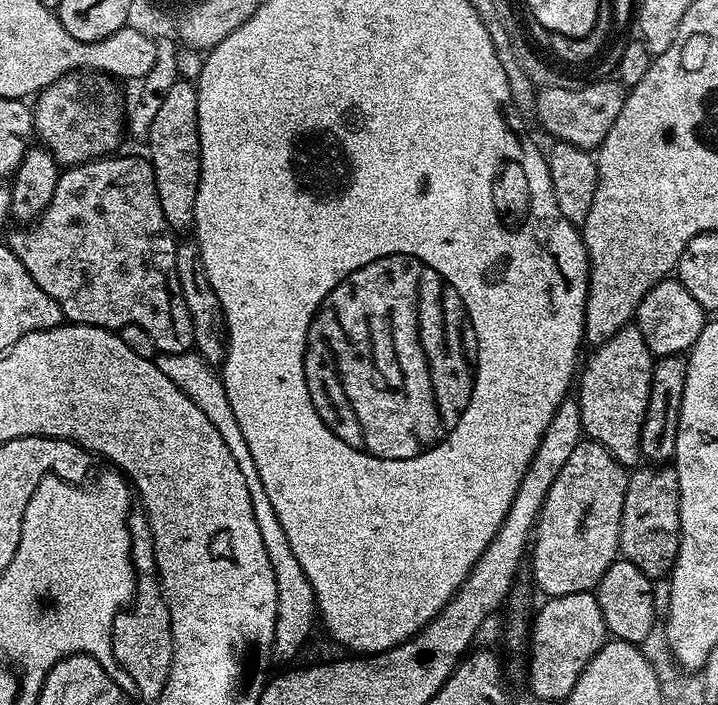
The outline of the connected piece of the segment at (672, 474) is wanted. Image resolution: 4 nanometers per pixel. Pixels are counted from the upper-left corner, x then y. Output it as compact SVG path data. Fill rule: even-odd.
M640 466L629 475L622 518L620 519L620 551L619 555L630 561L642 574L667 577L676 565L676 555L680 549L680 491L676 469L672 466Z

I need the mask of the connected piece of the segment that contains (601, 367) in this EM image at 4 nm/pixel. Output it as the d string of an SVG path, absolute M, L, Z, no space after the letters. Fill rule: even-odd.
M635 326L620 328L604 344L595 345L593 352L596 353L578 376L583 435L601 444L625 469L635 469L642 460L640 435L650 398L654 357L646 346L646 338Z

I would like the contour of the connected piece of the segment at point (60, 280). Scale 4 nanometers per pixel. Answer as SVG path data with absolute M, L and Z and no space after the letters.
M120 155L65 167L60 173L54 198L50 198L50 206L46 206L35 223L25 227L28 228L25 232L9 231L7 247L20 259L22 266L26 266L30 278L34 278L34 282L58 302L67 323L89 324L109 330L137 324L154 338L161 353L189 351L196 339L190 310L186 310L186 298L178 282L178 236L162 212L162 202L158 202L151 159Z

